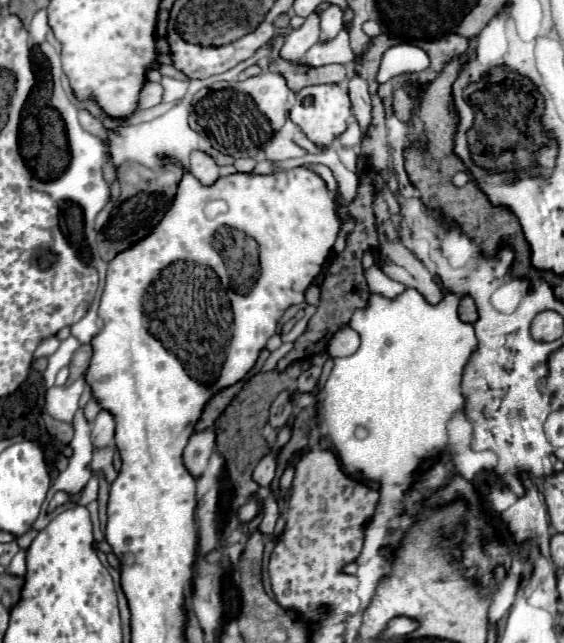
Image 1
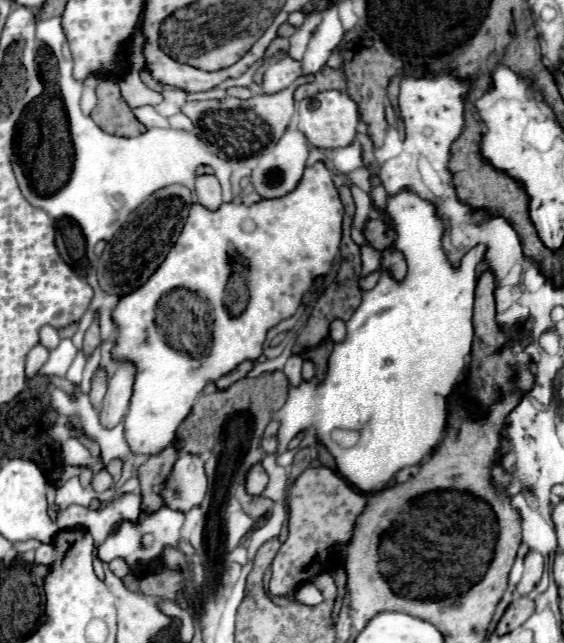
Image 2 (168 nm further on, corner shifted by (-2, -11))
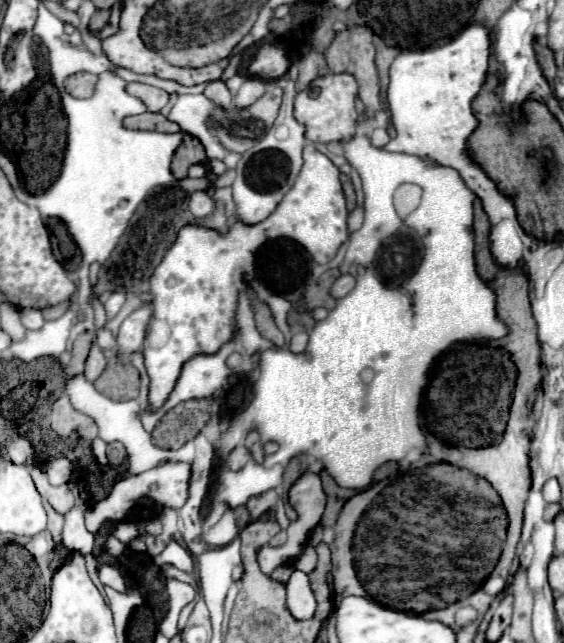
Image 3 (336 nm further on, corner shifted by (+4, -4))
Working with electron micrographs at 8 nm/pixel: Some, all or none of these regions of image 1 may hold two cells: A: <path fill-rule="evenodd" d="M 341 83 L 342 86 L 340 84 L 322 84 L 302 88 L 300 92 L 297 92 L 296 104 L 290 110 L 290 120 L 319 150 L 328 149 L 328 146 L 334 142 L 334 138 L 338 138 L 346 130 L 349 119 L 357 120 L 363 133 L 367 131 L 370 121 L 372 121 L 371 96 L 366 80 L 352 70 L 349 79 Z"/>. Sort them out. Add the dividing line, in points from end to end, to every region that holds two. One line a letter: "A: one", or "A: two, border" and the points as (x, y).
A: two, border (347, 81), (348, 97), (353, 117)

